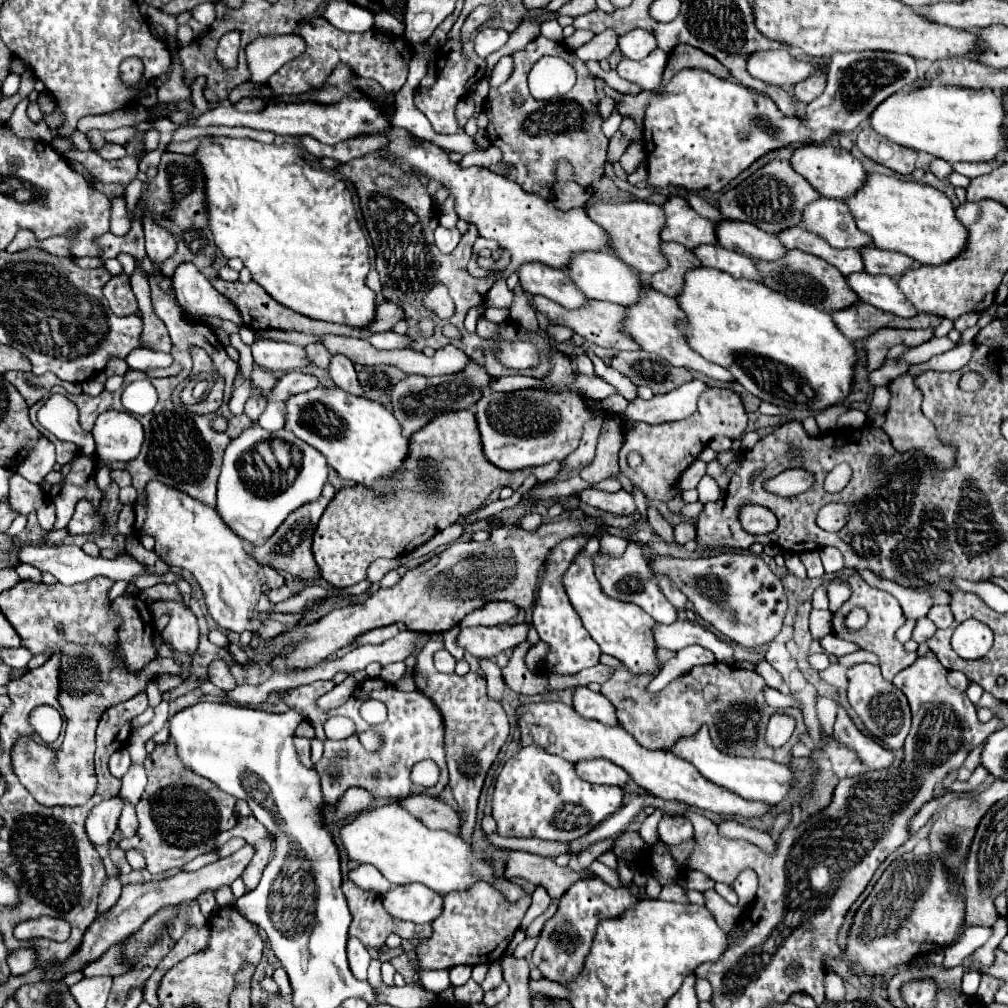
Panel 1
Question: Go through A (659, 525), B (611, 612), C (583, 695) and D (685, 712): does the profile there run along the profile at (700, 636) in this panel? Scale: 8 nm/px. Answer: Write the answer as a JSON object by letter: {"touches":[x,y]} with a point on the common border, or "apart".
{"A":"apart","B":{"touches":[653,635]},"C":"apart","D":{"touches":[724,663]}}

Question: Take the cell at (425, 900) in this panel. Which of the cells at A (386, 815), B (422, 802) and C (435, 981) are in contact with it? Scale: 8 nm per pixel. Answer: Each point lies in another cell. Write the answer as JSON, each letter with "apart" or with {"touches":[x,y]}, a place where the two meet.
{"A":{"touches":[422,884]},"B":"apart","C":"apart"}

